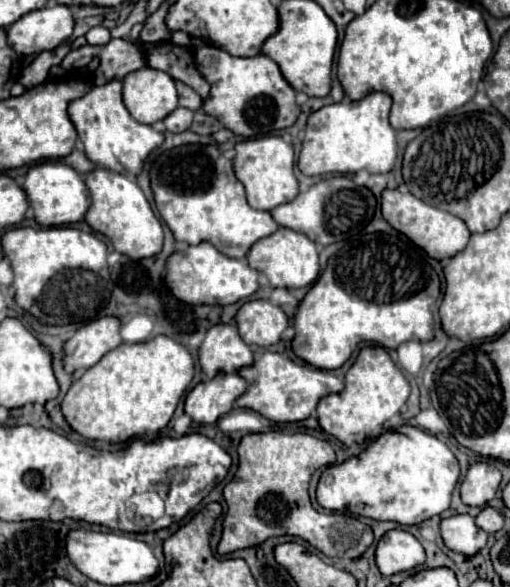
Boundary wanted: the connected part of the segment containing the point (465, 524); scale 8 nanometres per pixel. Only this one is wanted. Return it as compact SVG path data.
M470 514L444 518L440 522L440 530L442 530L444 544L450 550L466 554L466 556L474 556L480 548L484 548L488 540L488 534L474 524L474 518Z

